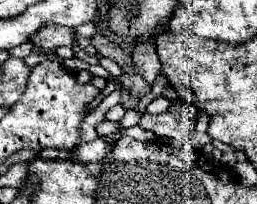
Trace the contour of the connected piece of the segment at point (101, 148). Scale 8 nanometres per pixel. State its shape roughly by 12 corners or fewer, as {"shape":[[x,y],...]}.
{"shape":[[103,137],[79,145],[75,161],[95,161],[105,157],[113,145]]}

